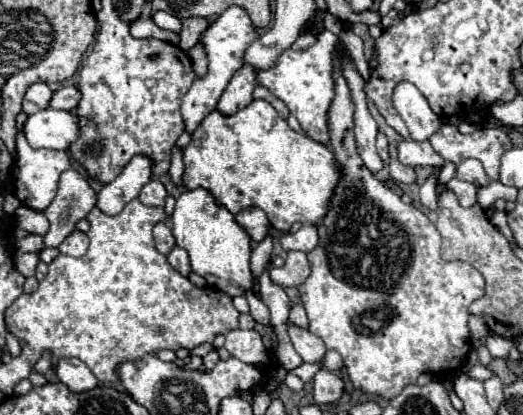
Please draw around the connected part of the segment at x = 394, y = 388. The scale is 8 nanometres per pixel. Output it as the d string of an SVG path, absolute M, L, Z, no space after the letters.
M338 41L334 49L334 101L328 113L328 147L336 157L342 177L334 187L328 213L316 223L320 241L308 253L312 273L298 291L308 313L308 331L318 335L326 349L342 355L352 385L364 393L394 399L406 385L414 385L420 373L454 371L466 363L470 351L468 307L472 301L484 297L484 277L470 263L442 261L442 237L436 225L414 205L402 203L392 189L384 187L364 167L356 151L354 101L342 75L342 57L346 57L346 47Z

